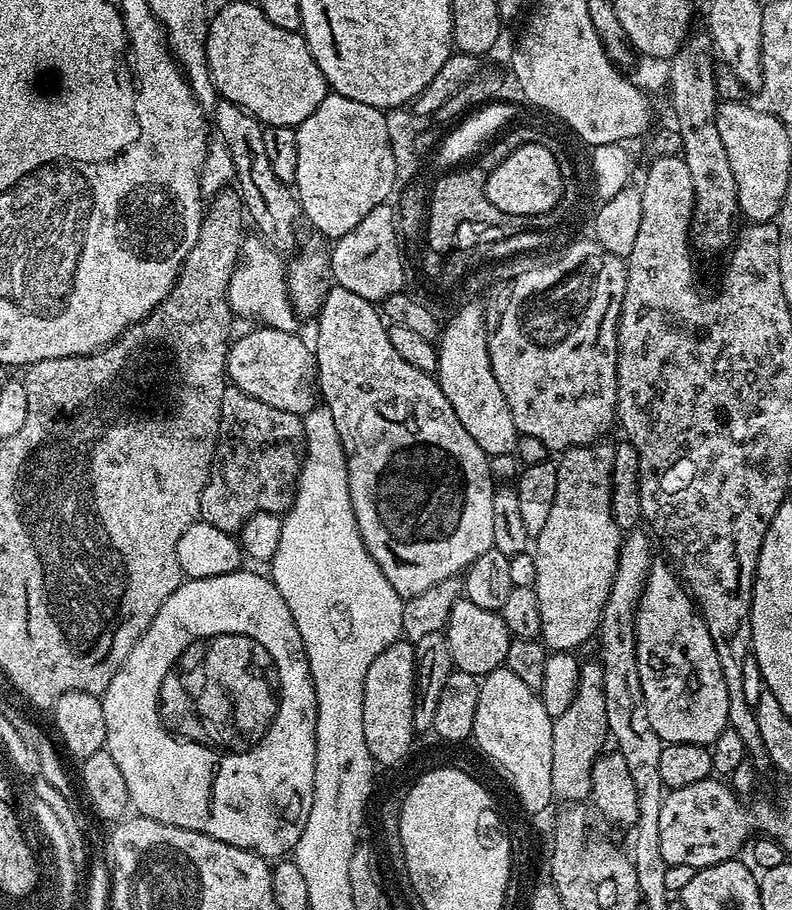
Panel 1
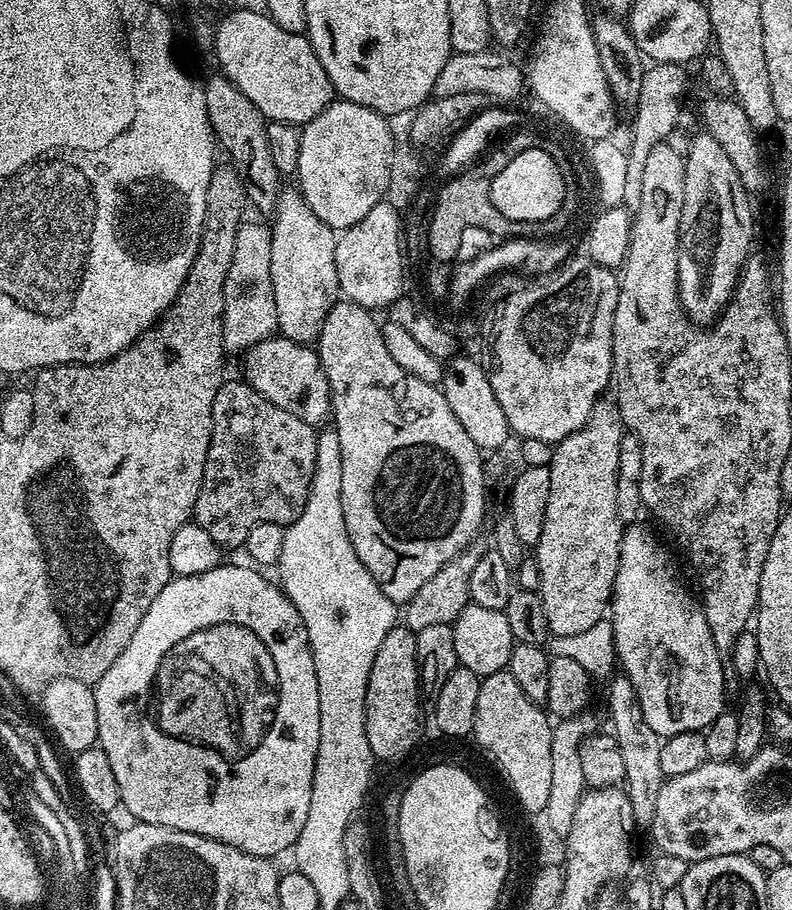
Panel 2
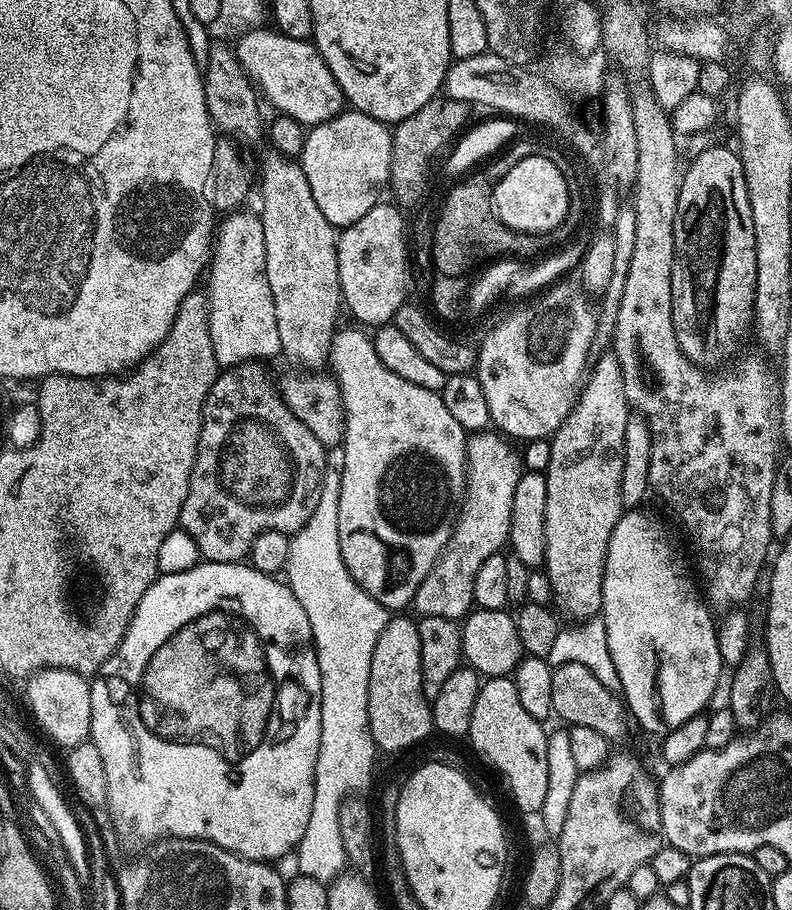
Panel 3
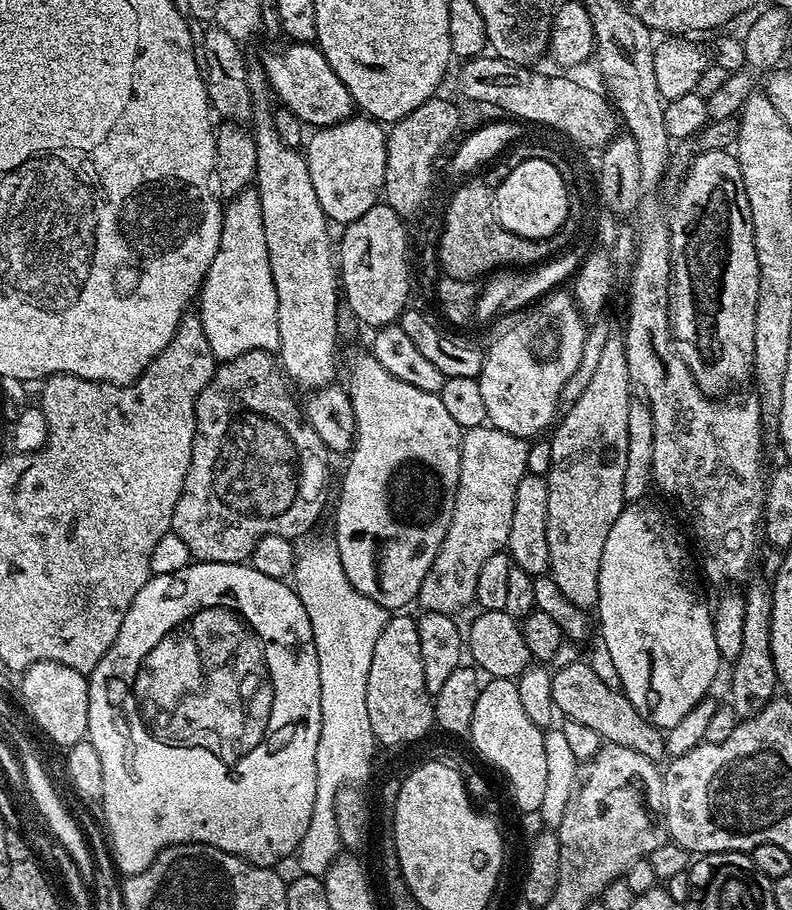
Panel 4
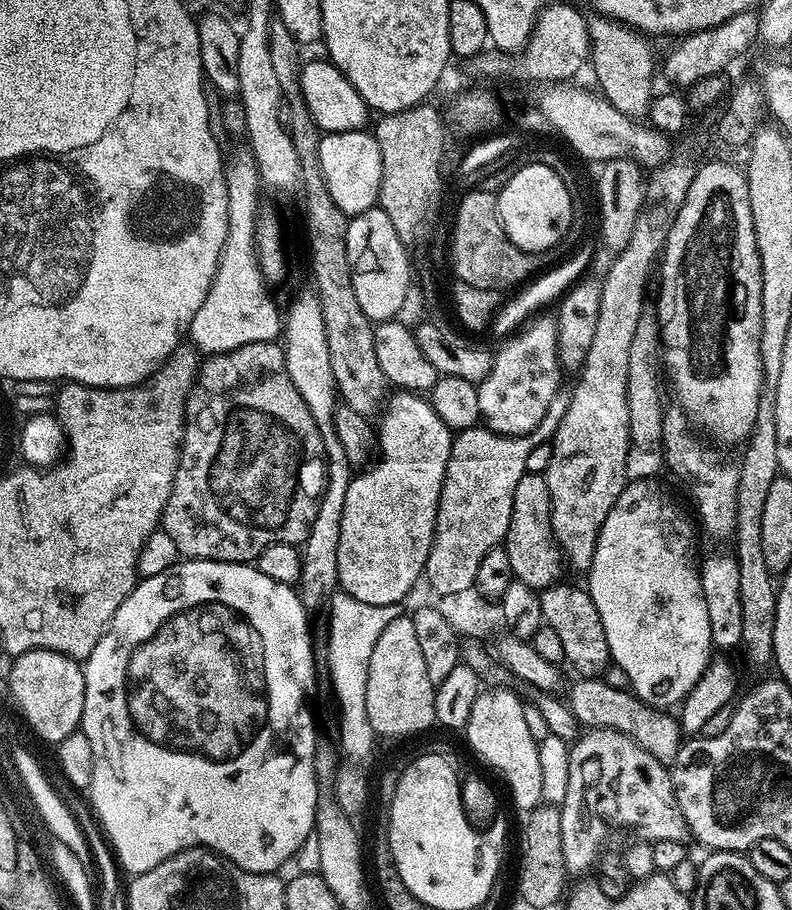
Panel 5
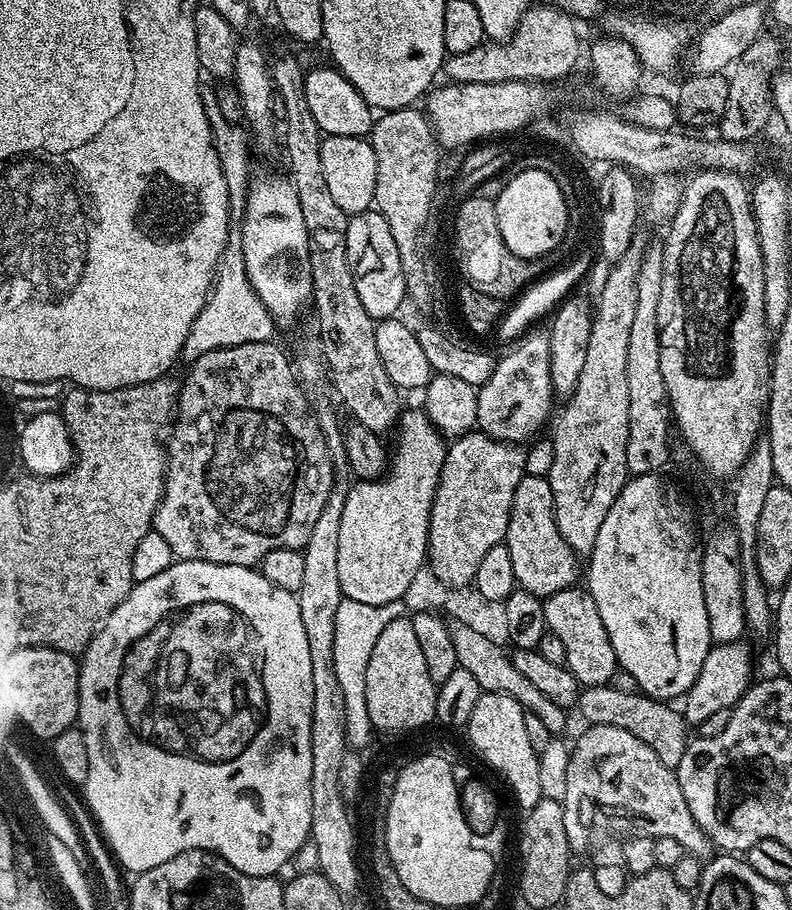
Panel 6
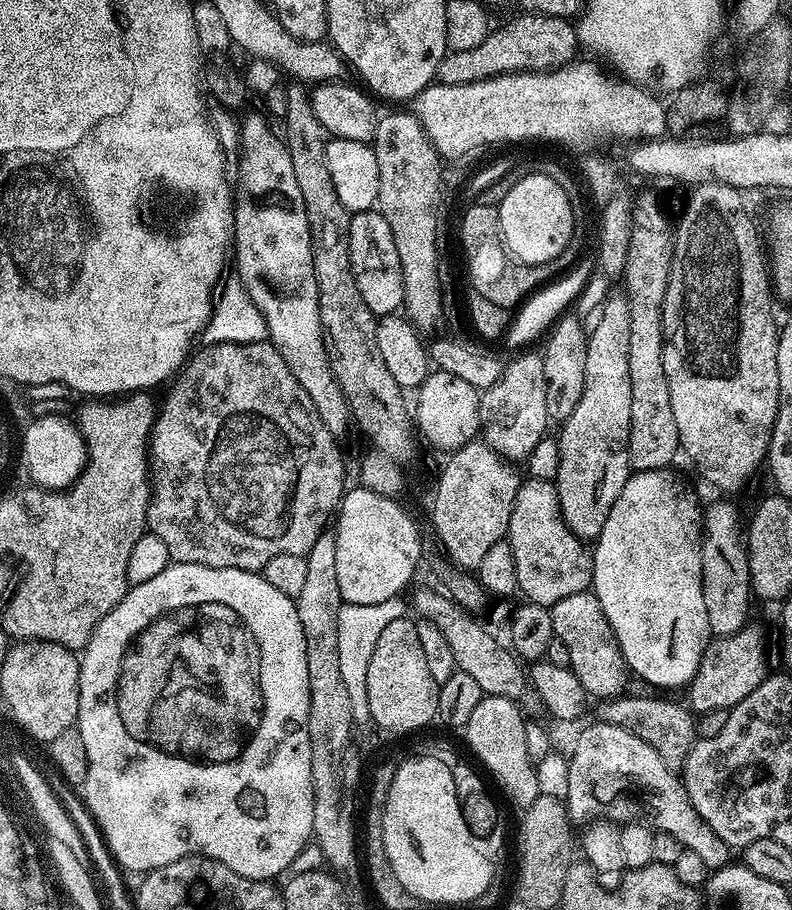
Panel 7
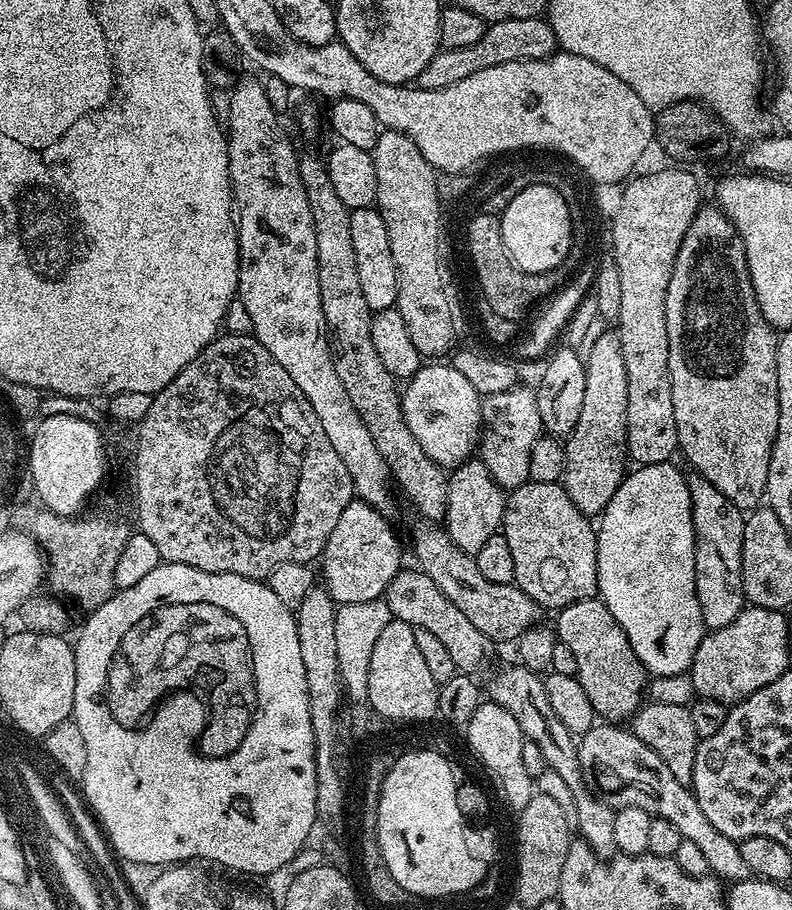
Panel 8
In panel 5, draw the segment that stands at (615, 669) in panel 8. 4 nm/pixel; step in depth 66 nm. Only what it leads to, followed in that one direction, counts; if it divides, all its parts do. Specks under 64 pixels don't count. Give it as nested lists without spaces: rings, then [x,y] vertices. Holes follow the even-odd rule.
[[[557,582],[539,593],[543,623],[554,628],[562,642],[564,659],[584,678],[596,678],[609,665],[606,630],[602,630],[602,622],[598,614],[598,606],[594,606],[592,596],[583,587],[575,588],[572,584]]]

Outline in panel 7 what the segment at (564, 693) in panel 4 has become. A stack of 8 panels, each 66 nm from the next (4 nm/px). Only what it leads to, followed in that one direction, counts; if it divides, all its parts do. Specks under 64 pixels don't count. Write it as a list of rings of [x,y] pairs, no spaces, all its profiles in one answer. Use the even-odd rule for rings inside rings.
[[[621,694],[615,698],[608,698],[603,701],[600,708],[599,719],[605,724],[631,728],[632,732],[646,746],[654,746],[658,750],[658,758],[662,758],[668,769],[678,772],[684,767],[688,760],[689,752],[696,743],[696,723],[693,713],[683,704],[663,700],[663,695],[655,694],[652,697],[632,697],[627,694]]]

